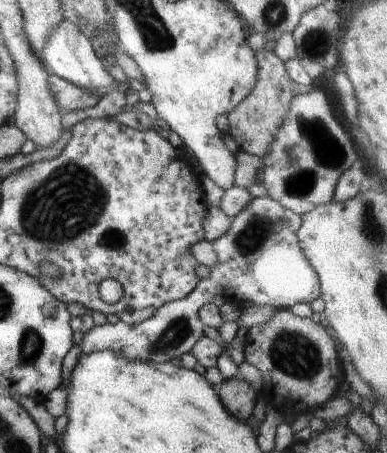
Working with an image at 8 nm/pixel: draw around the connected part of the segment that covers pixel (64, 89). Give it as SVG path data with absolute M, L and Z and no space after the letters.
M51 74L48 81L49 88L53 92L53 98L55 98L55 102L57 102L62 113L95 106L100 100L97 94L89 94L87 90L83 90L83 88L79 88L79 86L75 86L75 84L71 84L71 82L67 82L55 74Z

